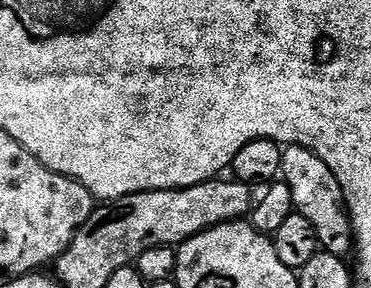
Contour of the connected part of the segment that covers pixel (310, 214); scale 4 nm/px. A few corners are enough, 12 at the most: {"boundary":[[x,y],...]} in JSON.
{"boundary":[[283,146],[281,181],[320,247],[355,249],[333,168],[309,148]]}

